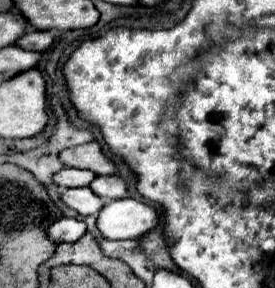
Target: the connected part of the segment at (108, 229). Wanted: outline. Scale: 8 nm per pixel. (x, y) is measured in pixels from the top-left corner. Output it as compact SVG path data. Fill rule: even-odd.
M134 198L108 202L98 214L98 228L106 240L134 240L158 226L158 212Z

